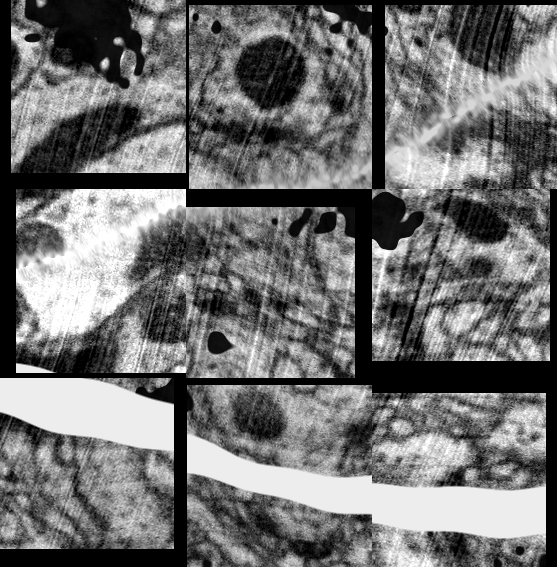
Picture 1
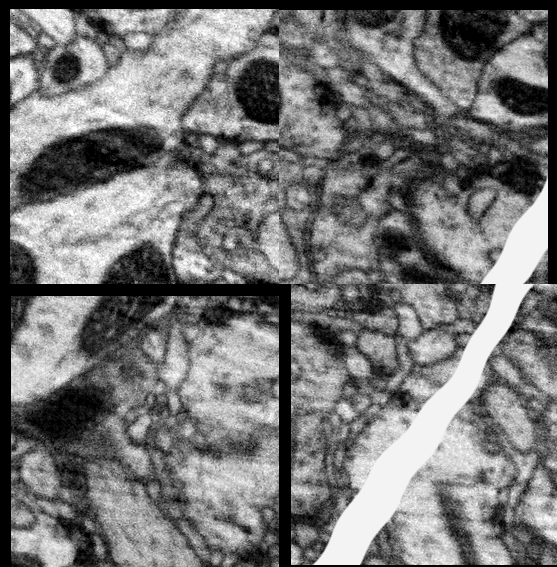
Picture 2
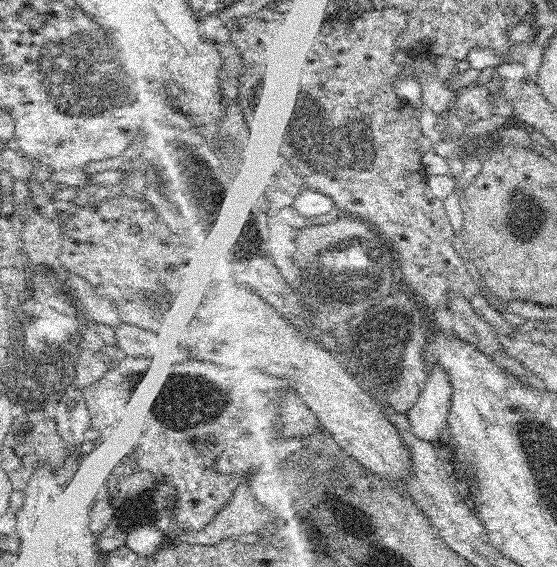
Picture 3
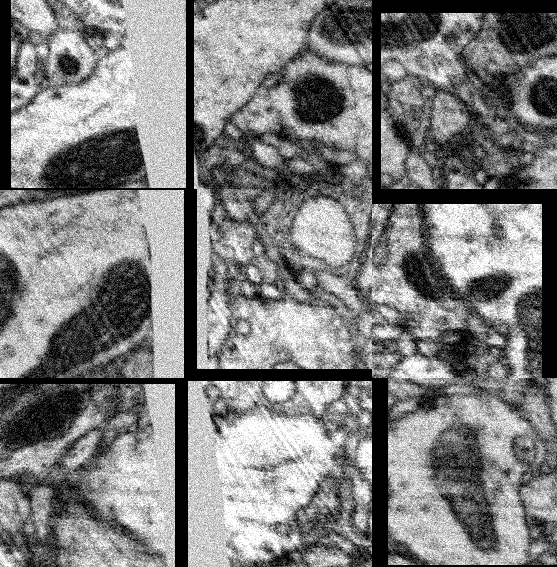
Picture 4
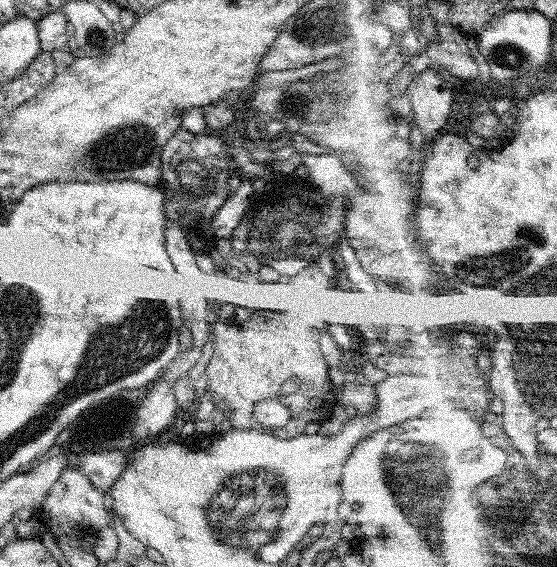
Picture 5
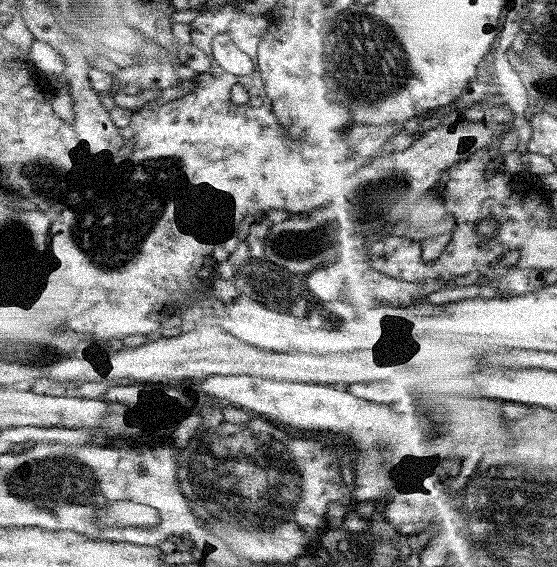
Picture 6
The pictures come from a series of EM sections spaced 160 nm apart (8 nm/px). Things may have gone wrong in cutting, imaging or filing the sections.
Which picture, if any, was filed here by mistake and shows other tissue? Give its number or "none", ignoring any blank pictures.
3

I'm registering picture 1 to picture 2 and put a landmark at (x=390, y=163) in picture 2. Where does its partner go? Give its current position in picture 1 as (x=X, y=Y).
(x=444, y=154)

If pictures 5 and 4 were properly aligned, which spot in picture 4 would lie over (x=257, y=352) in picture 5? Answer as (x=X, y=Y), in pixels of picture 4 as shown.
(x=280, y=322)

